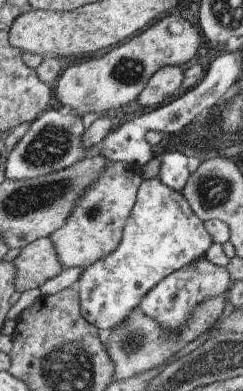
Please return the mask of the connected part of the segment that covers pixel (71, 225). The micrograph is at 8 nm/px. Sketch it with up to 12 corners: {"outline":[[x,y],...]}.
{"outline":[[108,161],[48,236],[64,269],[117,248],[143,182]]}

